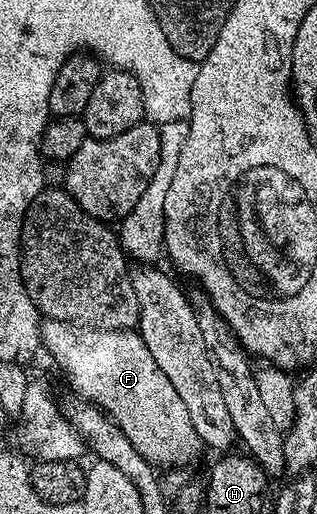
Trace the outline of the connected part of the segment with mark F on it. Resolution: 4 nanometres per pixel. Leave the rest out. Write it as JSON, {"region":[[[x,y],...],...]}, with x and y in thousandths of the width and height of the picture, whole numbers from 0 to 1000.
{"region":[[[132,621],[129,667],[139,683],[155,683],[158,696],[205,722],[221,751],[243,761],[233,765],[303,786],[401,844],[413,868],[451,883],[464,901],[508,914],[596,907],[640,879],[577,774],[552,767],[552,751],[527,743],[527,728],[489,712],[489,696],[476,696],[476,681],[464,681],[442,644],[259,642],[183,623]]]}

